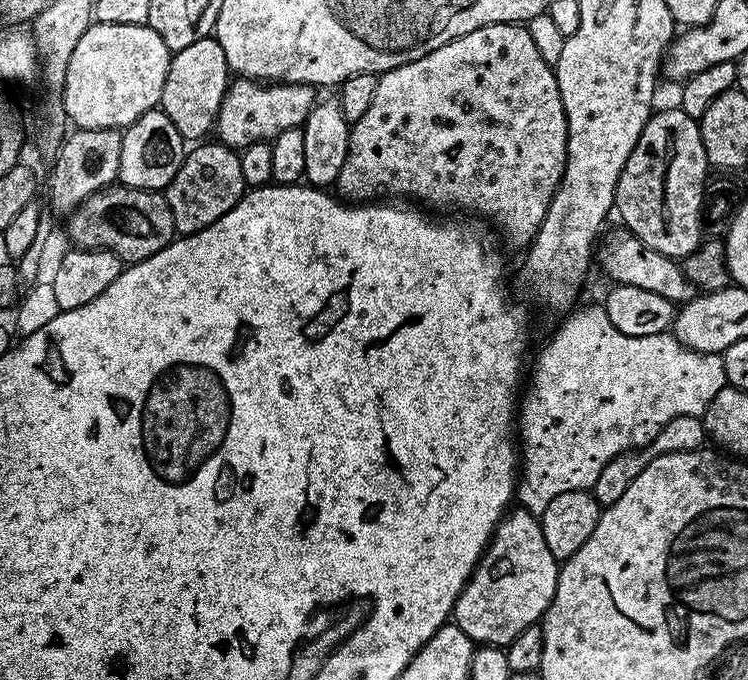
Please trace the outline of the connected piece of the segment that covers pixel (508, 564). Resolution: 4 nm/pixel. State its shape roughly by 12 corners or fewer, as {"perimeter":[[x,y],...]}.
{"perimeter":[[509,511],[456,599],[477,645],[543,617],[560,564],[539,519]]}

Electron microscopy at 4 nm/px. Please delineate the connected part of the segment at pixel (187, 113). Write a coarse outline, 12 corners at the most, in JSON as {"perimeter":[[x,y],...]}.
{"perimeter":[[203,36],[172,53],[159,107],[185,141],[216,126],[230,69]]}

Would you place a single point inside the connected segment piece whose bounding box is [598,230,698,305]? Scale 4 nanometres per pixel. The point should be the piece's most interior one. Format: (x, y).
(626, 260)

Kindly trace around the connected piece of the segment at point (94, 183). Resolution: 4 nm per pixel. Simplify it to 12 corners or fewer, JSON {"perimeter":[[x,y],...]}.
{"perimeter":[[76,128],[48,176],[48,200],[66,218],[117,183],[119,128]]}

